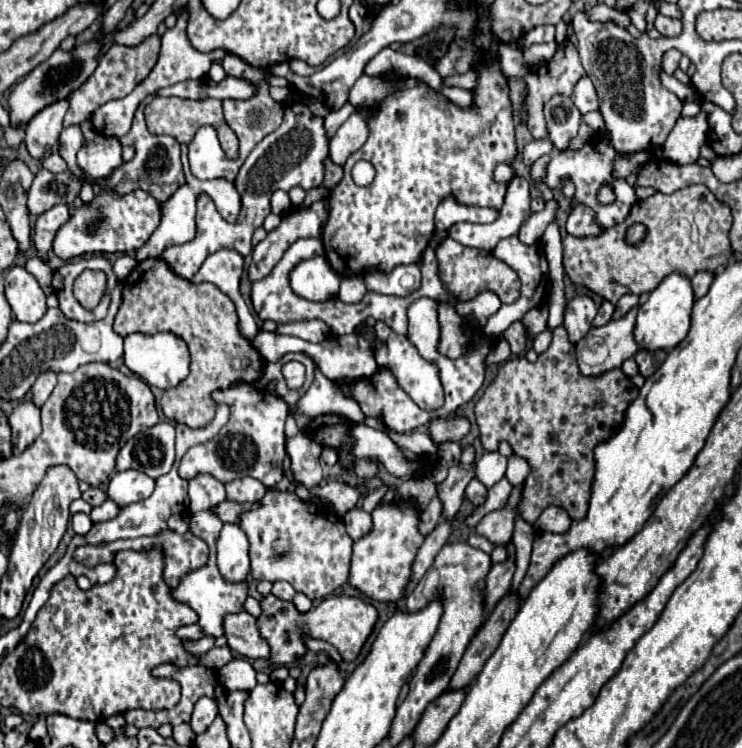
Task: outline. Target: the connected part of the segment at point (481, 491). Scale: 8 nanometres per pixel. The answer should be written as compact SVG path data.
M472 479L472 483L466 487L466 499L474 505L482 505L486 499L486 487L478 479Z

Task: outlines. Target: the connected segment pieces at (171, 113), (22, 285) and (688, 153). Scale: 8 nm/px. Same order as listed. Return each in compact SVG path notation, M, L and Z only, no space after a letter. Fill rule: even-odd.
M154 97L154 101L146 107L146 121L148 121L148 129L154 135L172 135L178 143L190 143L202 125L214 125L218 129L218 137L220 137L220 143L226 155L230 159L238 157L238 139L232 133L232 129L226 127L224 123L222 101L218 99L190 101L190 99L180 99L180 97Z
M14 265L6 275L6 299L18 321L36 323L46 313L46 295L32 273Z
M700 111L696 117L680 117L662 147L664 157L676 165L696 163L700 157L700 147L708 139L708 129L710 125L706 121L706 111Z

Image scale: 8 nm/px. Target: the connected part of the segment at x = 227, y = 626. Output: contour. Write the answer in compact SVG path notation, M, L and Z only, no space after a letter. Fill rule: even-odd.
M242 611L236 615L228 615L224 619L224 635L228 639L228 647L238 651L248 659L270 659L270 645L258 633L256 617Z

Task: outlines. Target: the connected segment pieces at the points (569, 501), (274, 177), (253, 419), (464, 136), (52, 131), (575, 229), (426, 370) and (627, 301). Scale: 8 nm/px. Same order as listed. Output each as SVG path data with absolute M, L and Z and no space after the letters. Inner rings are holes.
M562 325L556 327L550 347L534 363L524 355L508 359L476 403L476 421L484 451L498 451L498 443L508 441L514 453L530 463L531 472L518 501L518 511L530 525L552 505L566 509L574 521L586 517L596 465L594 447L618 431L630 401L640 393L622 369L596 377L582 375L574 349L566 329Z
M290 103L286 107L286 115L282 125L266 135L248 155L240 173L234 179L234 185L242 197L242 211L238 215L236 225L224 221L215 208L214 203L207 195L200 195L196 212L196 237L184 245L172 245L164 249L162 259L166 265L182 279L192 279L192 275L200 269L204 259L218 249L236 249L242 255L252 251L252 233L264 223L264 217L270 213L270 197L276 189L312 189L322 183L326 175L324 161L328 159L328 137L322 125L322 117L314 115L304 103Z
M238 383L226 391L214 391L214 399L228 399L232 415L220 433L202 445L194 445L186 451L180 463L180 477L192 479L198 473L210 473L222 483L234 481L238 477L254 477L262 481L268 489L274 487L284 477L284 425L288 419L288 405L266 391L252 391L252 385Z
M478 53L472 69L478 73L478 81L472 89L474 103L466 109L448 101L424 81L414 87L406 87L396 73L384 75L384 79L394 85L394 93L388 93L376 111L372 109L368 119L368 141L346 161L344 177L328 197L328 221L322 231L322 243L330 267L340 277L362 275L362 271L390 273L390 269L398 265L418 263L422 259L422 249L426 249L434 237L434 211L446 197L470 207L490 207L496 211L502 209L508 183L494 181L494 169L500 163L512 165L518 155L510 87L506 77L498 73L498 61L486 61L484 53ZM360 159L366 159L376 167L376 177L368 187L358 187L350 175L354 163Z
M68 99L58 101L46 109L42 109L28 125L24 135L24 145L28 147L28 153L42 161L42 157L52 151L52 147L58 143L58 135L62 131L62 117L68 109Z
M586 205L574 207L574 211L568 217L566 229L570 235L576 235L576 237L596 237L604 231L602 225L598 225L596 213Z
M378 321L376 329L376 341L374 341L374 353L376 353L376 363L378 367L388 367L394 371L398 383L402 385L402 389L414 399L416 405L420 405L422 409L440 409L444 405L444 389L440 383L440 371L438 365L434 361L424 359L418 349L408 341L408 337L394 333L384 321Z
M630 293L630 295L622 295L620 301L616 303L616 311L614 311L614 313L616 313L616 319L618 319L618 317L624 317L624 315L626 315L632 307L636 307L638 303L640 303L640 297L638 297L638 295L632 295L632 293Z

